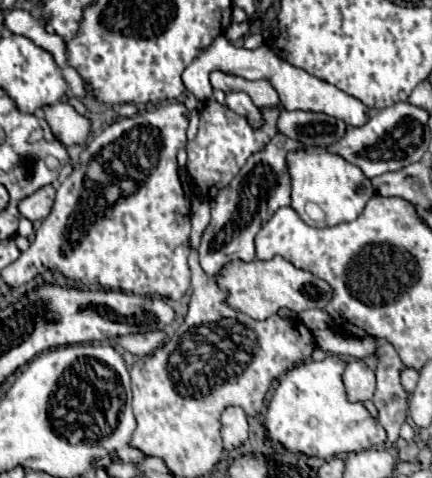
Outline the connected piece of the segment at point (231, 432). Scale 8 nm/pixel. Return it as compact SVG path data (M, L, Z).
M226 407L222 413L222 439L226 449L234 449L248 439L248 421L242 407Z

